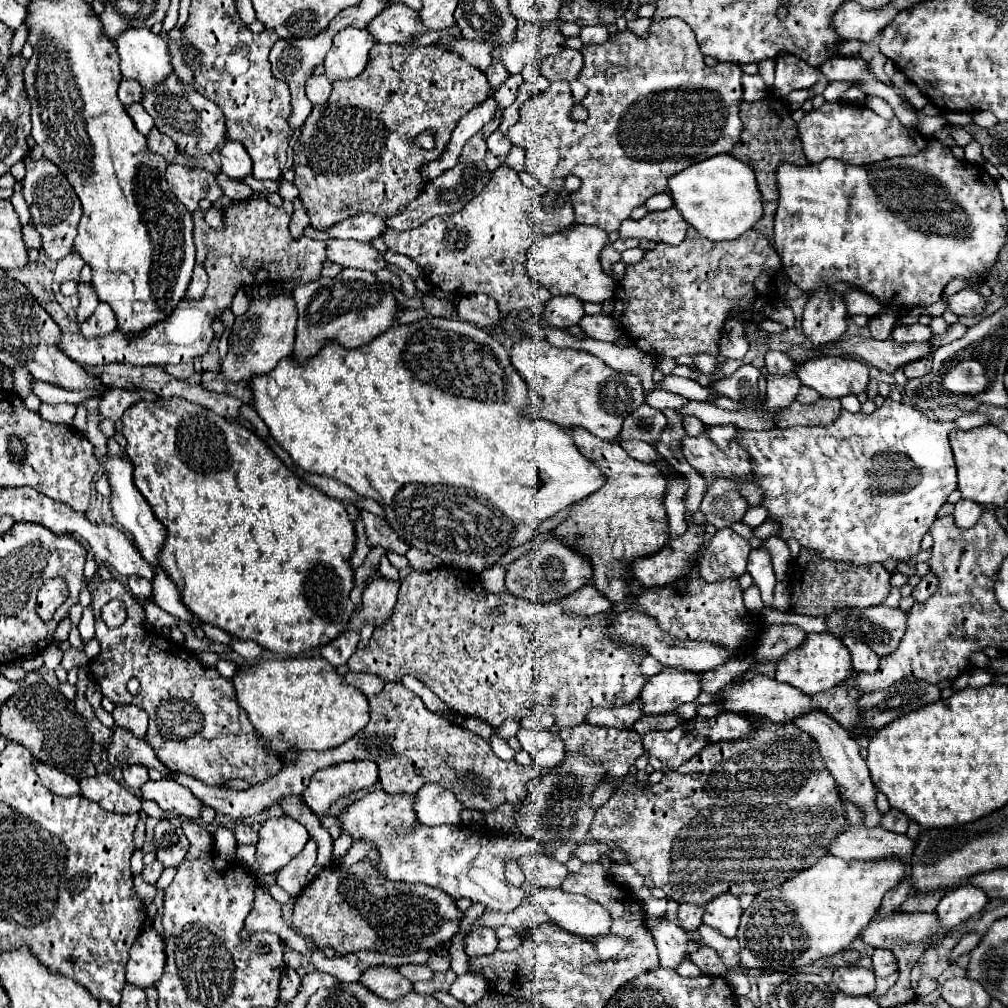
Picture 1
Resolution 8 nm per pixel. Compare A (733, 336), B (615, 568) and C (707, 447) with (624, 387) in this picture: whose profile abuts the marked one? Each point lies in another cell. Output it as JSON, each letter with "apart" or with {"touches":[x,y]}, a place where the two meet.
{"A":"apart","B":{"touches":[592,434]},"C":"apart"}

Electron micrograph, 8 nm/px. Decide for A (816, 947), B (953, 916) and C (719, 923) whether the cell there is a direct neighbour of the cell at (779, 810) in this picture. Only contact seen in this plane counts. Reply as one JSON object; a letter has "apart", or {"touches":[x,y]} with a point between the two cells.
{"A":{"touches":[789,878]},"B":"apart","C":{"touches":[719,894]}}

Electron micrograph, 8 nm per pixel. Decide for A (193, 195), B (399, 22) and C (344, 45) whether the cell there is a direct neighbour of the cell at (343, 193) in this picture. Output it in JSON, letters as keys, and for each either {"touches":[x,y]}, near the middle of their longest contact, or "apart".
{"A":"apart","B":{"touches":[392,43]},"C":{"touches":[361,72]}}

